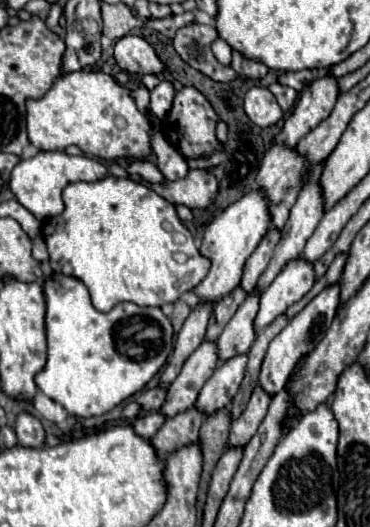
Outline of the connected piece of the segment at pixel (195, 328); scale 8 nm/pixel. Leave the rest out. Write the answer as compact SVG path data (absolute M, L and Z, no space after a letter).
M200 302L192 308L190 316L186 318L186 322L178 334L178 340L174 344L174 352L168 358L168 364L166 364L162 378L160 378L160 382L166 382L166 386L174 382L174 378L182 370L182 364L202 344L212 310L214 310L214 302Z

